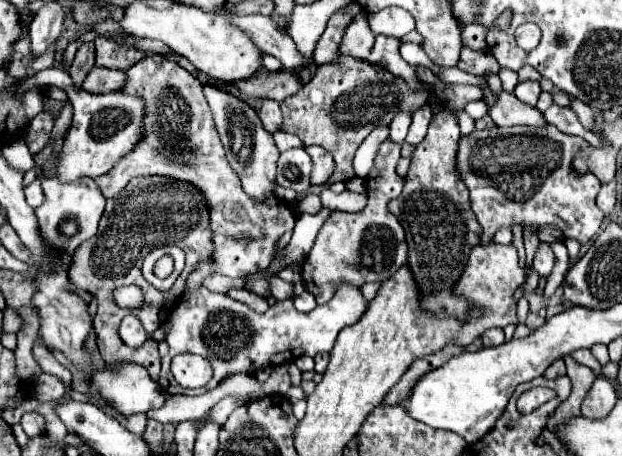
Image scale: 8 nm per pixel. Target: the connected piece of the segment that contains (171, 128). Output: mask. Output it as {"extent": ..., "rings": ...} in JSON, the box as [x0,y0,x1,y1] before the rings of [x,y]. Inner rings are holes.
{"extent":[94,53,294,303],"rings":[[[152,53],[126,71],[126,85],[120,89],[120,93],[142,99],[146,119],[142,123],[142,139],[136,143],[136,147],[126,153],[108,173],[94,179],[102,189],[102,195],[114,197],[132,177],[162,175],[198,187],[208,203],[214,253],[208,259],[196,263],[194,271],[186,279],[186,289],[178,303],[182,303],[190,293],[198,291],[204,279],[212,273],[238,279],[246,273],[266,269],[272,261],[278,237],[284,231],[290,231],[294,225],[294,211],[284,201],[280,209],[278,197],[274,195],[270,199],[252,199],[244,193],[238,175],[232,171],[224,155],[224,147],[212,123],[210,107],[202,95],[200,79],[182,69],[174,59]],[[246,233],[250,235],[248,243],[236,241],[238,235]]]}

